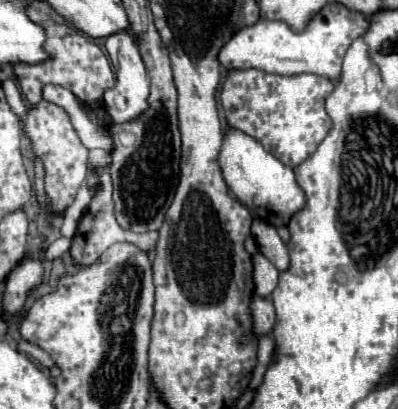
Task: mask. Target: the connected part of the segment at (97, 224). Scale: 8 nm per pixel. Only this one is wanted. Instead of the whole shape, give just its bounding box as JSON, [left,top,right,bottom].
[70,168,158,266]

